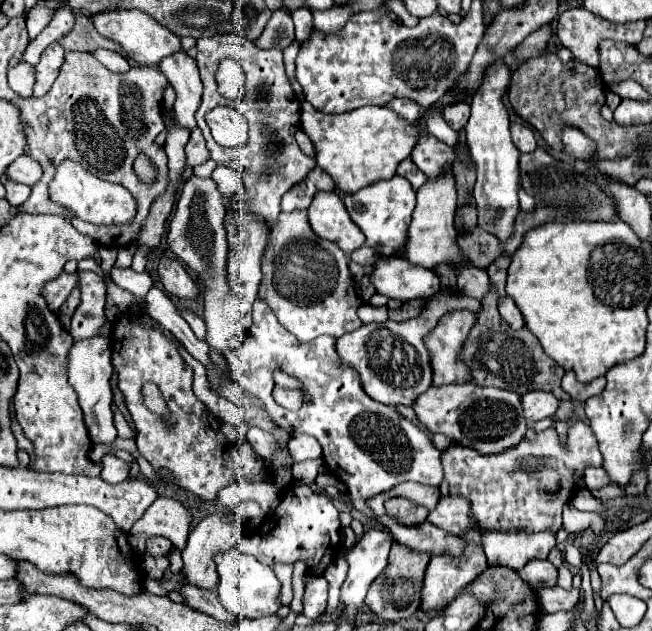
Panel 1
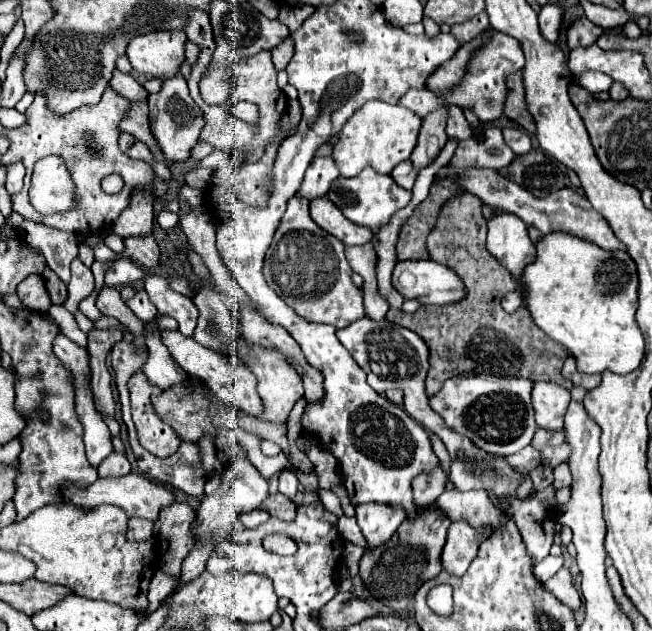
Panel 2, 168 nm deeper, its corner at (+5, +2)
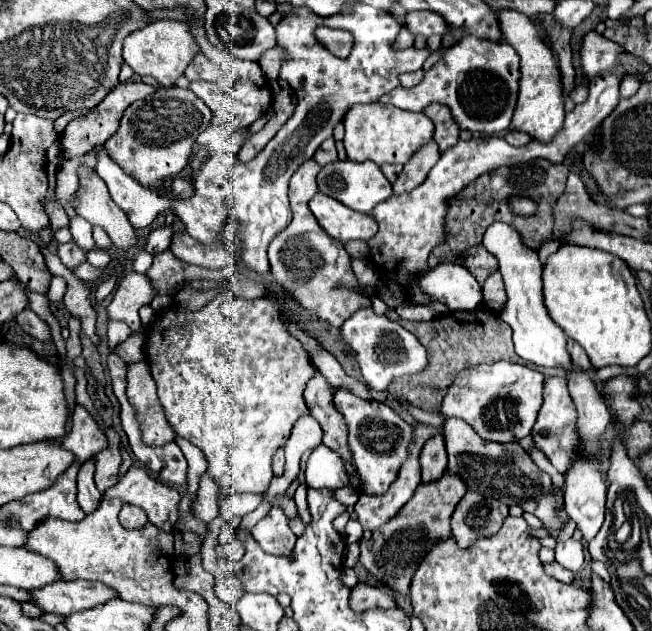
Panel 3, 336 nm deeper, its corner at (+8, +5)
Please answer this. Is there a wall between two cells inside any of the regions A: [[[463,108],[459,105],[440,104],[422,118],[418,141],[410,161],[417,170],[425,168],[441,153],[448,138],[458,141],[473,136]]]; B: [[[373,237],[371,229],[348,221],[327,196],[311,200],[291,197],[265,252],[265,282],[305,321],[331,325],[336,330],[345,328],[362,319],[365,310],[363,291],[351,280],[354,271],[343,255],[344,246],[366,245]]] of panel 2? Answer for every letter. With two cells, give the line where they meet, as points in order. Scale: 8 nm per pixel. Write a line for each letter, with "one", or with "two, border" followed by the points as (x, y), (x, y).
A: two, border (449, 106), (445, 122), (445, 132), (448, 137)
B: two, border (309, 200), (308, 209), (310, 217), (343, 246)

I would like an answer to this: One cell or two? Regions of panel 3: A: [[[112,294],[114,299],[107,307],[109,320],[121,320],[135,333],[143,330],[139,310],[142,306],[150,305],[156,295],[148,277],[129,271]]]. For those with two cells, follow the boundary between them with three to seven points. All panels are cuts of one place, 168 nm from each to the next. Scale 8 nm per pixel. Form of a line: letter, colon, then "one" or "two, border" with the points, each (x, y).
A: one

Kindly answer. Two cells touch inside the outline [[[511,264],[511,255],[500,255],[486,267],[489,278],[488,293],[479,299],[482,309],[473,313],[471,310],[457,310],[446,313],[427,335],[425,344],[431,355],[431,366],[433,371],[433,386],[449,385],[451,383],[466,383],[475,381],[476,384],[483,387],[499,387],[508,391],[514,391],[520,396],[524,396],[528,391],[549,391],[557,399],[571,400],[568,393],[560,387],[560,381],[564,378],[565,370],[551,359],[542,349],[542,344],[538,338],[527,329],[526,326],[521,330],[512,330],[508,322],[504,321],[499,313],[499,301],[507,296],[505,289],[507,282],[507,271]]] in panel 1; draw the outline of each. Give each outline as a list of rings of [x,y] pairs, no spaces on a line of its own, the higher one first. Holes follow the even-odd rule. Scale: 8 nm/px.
[[[500,255],[486,267],[489,278],[488,293],[479,299],[482,309],[476,312],[476,320],[459,353],[459,362],[469,367],[473,381],[483,387],[499,387],[524,396],[528,391],[549,391],[557,399],[571,400],[560,387],[565,370],[542,349],[538,338],[527,329],[512,330],[499,313],[499,301],[507,296],[505,289],[511,255]]]
[[[471,310],[446,313],[427,335],[431,355],[433,386],[473,381],[469,367],[459,362],[459,353],[473,328],[476,314]]]

